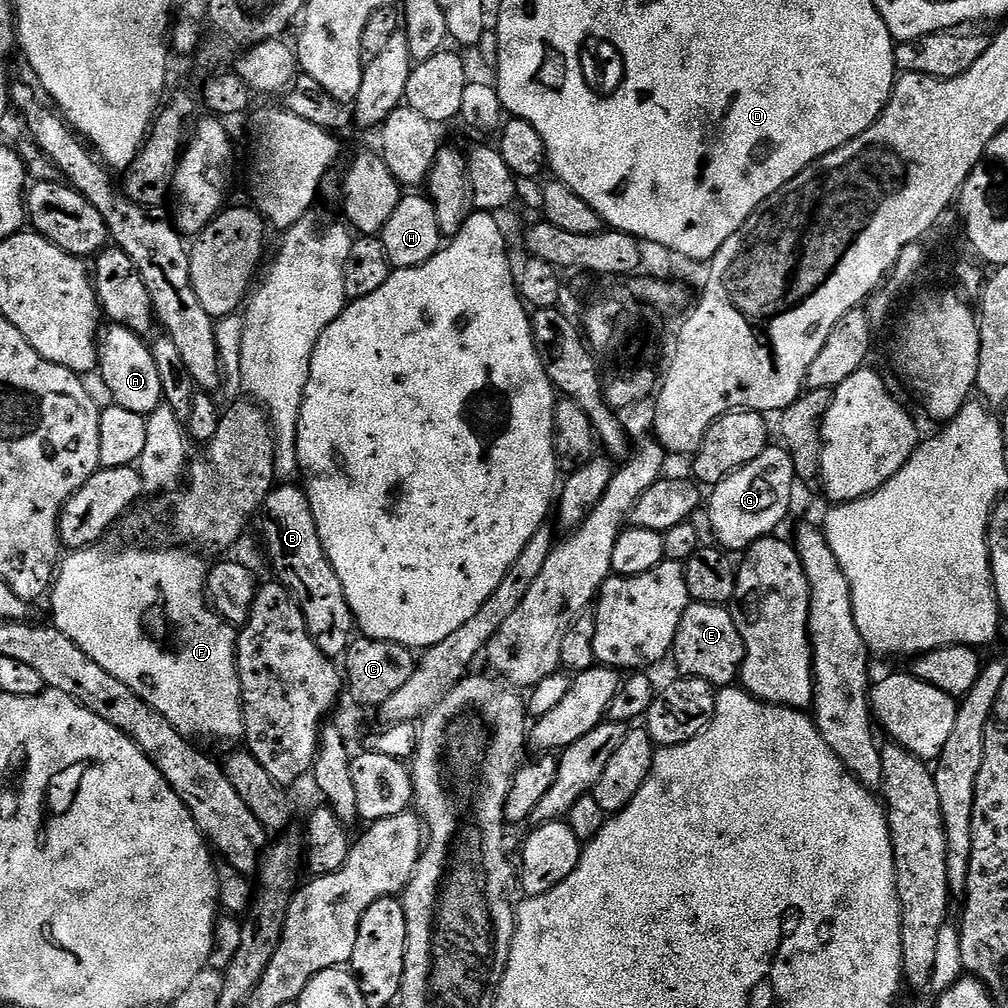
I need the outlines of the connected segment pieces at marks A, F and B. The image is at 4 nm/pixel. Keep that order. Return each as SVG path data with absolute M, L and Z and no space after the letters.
M109 327L102 342L101 360L98 365L98 376L104 379L108 392L115 404L126 410L134 410L134 414L148 413L161 407L164 400L162 378L158 376L158 366L152 357L152 348L141 337L128 328Z
M144 546L148 548L128 548L125 552L99 552L99 547L81 548L72 550L63 557L62 567L50 589L50 600L52 604L51 623L66 638L70 638L94 662L102 666L114 678L126 682L134 694L138 694L158 714L165 716L185 738L197 738L196 736L213 736L216 740L232 740L244 735L244 703L240 697L240 679L236 673L236 637L237 633L213 609L210 607L209 597L206 595L209 565L204 565L203 555L192 550L185 550L180 546Z
M292 482L281 483L264 499L262 516L268 519L264 524L268 556L276 571L275 579L284 585L302 610L318 650L327 656L340 658L354 639L354 617L346 602L342 582L338 582L338 574L334 574L334 566L330 566L322 540L318 538L318 528L304 489L294 485Z

